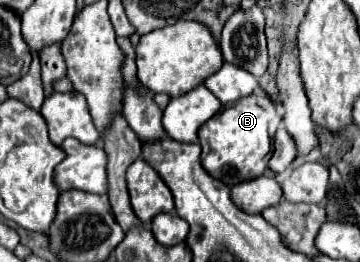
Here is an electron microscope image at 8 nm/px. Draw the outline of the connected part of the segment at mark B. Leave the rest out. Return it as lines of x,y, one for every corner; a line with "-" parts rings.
251,94
251,96
245,96
245,98
229,104
229,106
223,106
221,112
217,112
217,116
207,120
199,130
199,142
203,148
203,152
201,152
203,168
213,178
225,182
227,186
235,186
239,182
259,178
261,174
267,172
267,154
271,152
271,132
277,122
281,122
281,116
279,116
275,104
267,96

